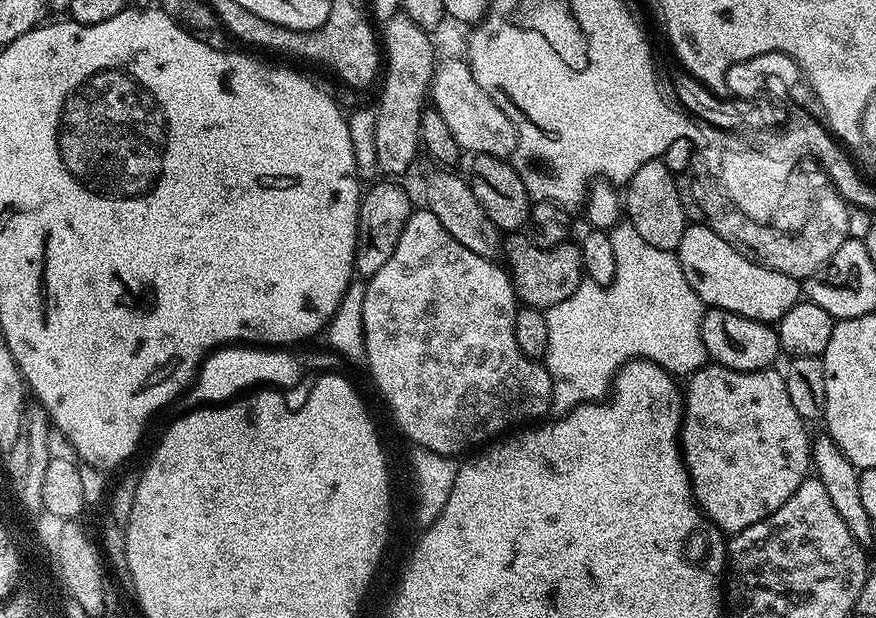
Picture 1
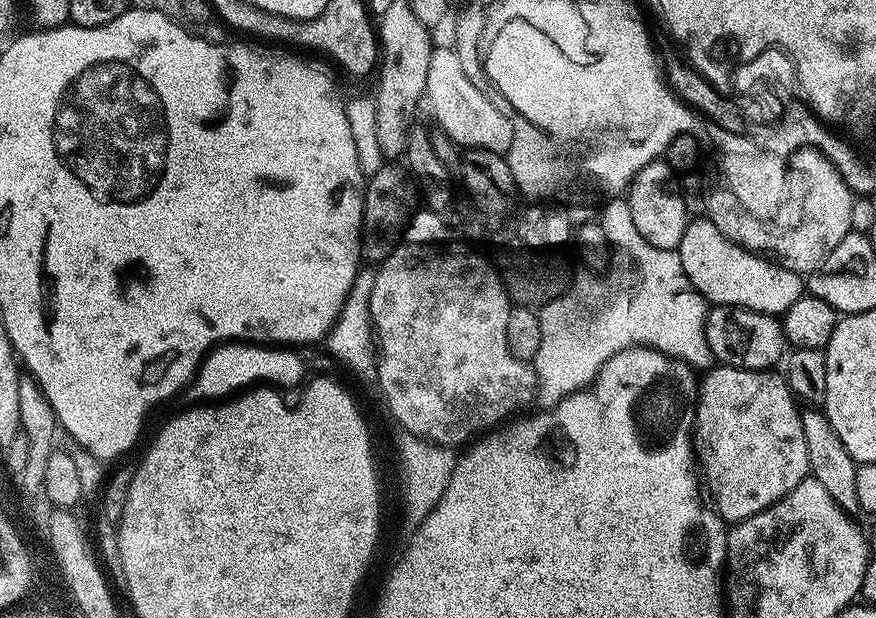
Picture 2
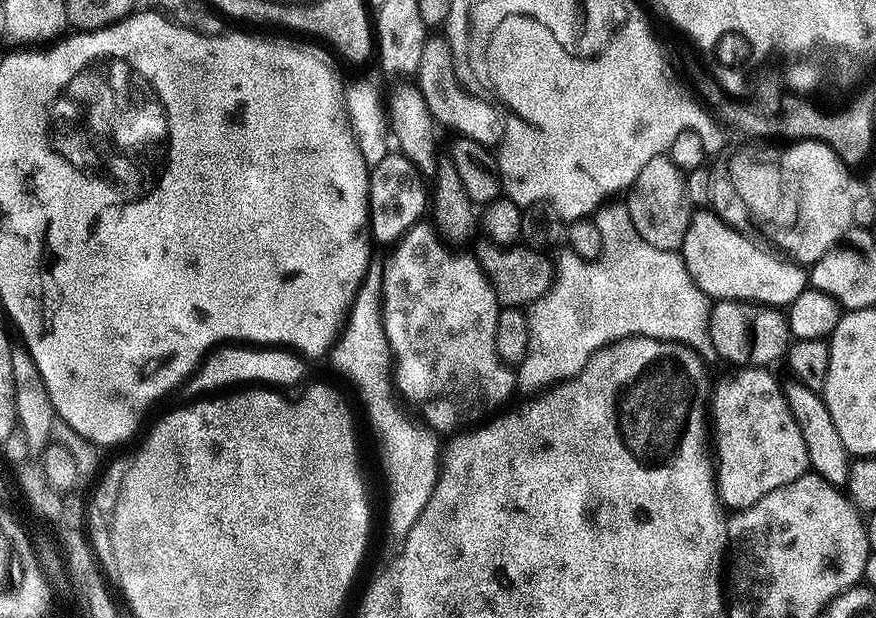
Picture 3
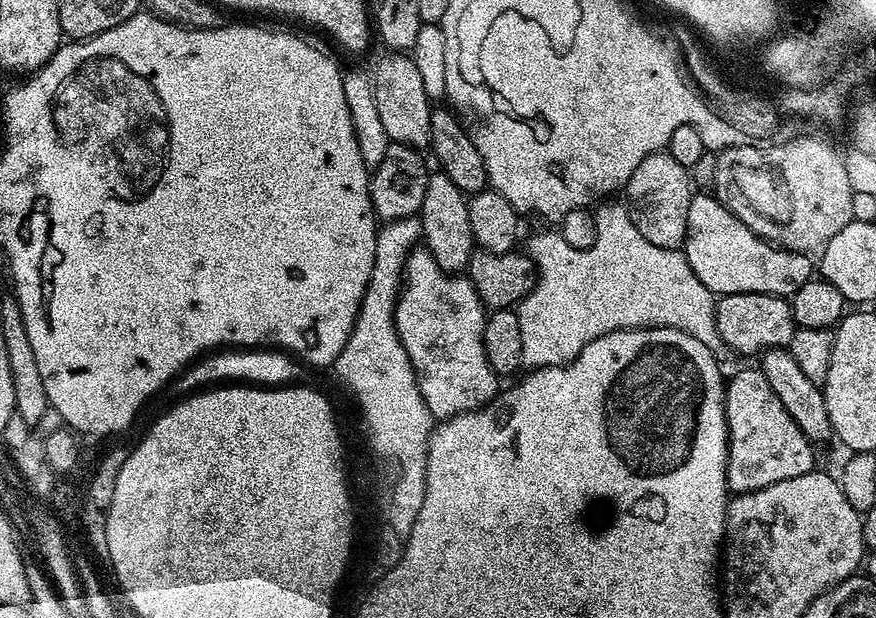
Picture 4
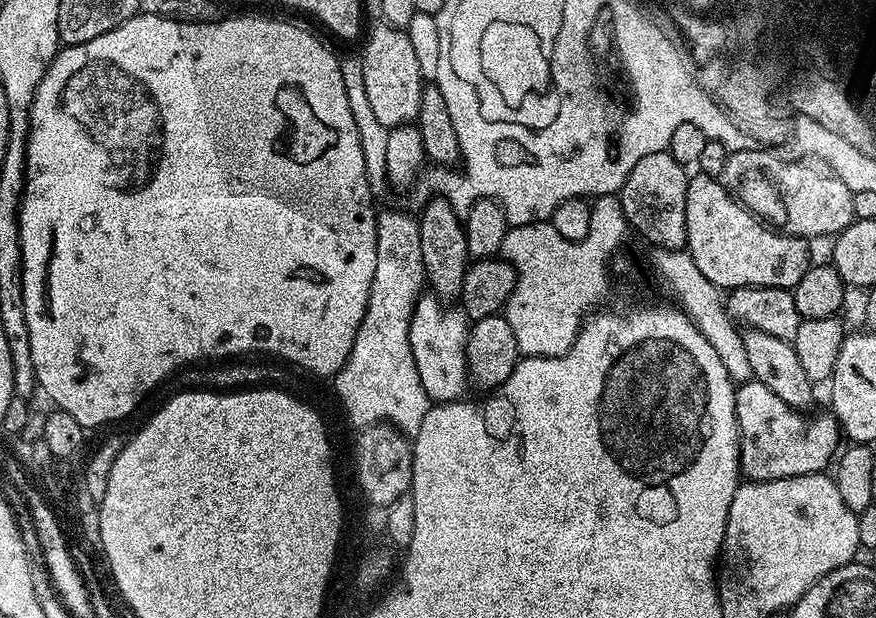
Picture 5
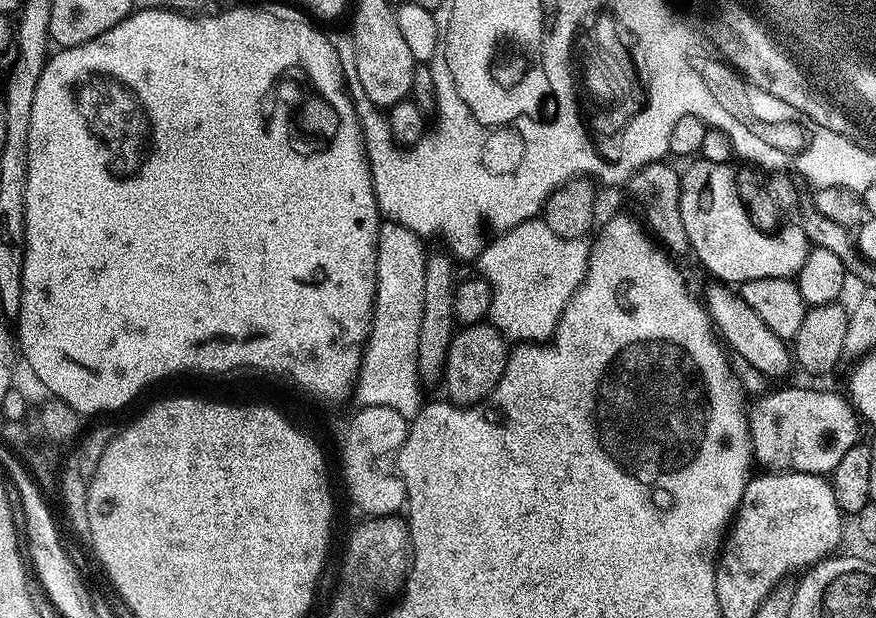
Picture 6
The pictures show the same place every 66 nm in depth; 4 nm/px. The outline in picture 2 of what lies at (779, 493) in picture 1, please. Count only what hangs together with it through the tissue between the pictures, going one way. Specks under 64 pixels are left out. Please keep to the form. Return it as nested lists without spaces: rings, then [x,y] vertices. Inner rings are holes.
[[[716,366],[705,371],[700,380],[694,444],[698,449],[698,464],[703,479],[712,483],[715,511],[725,522],[745,520],[758,514],[790,494],[790,490],[794,490],[794,486],[809,475],[806,438],[802,435],[801,409],[796,408],[797,397],[788,389],[787,379],[774,373],[772,370]]]

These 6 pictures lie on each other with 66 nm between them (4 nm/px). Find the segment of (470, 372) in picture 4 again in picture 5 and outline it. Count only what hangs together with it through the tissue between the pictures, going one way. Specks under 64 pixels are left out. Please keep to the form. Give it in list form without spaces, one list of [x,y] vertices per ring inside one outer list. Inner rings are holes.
[[[435,294],[421,295],[410,322],[409,338],[417,363],[418,375],[426,394],[436,404],[450,404],[461,399],[470,388],[468,375],[468,334],[470,321],[459,307],[445,306]]]

